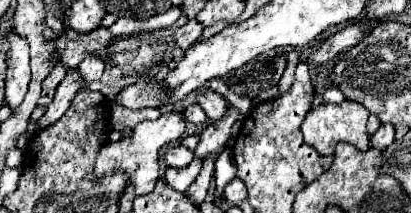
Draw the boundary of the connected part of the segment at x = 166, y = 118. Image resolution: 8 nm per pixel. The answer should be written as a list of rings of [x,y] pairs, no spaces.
[[[177,110],[165,112],[153,122],[141,122],[135,126],[135,132],[131,138],[119,140],[119,142],[107,142],[101,148],[97,162],[95,162],[95,174],[101,176],[105,172],[123,172],[127,176],[127,186],[135,188],[135,196],[147,194],[155,188],[155,182],[159,178],[157,154],[161,146],[169,142],[177,142],[183,136],[183,132],[185,132],[185,120],[183,120],[183,114]]]

